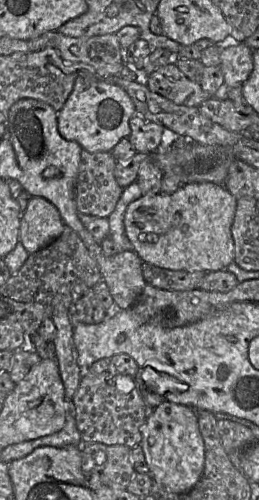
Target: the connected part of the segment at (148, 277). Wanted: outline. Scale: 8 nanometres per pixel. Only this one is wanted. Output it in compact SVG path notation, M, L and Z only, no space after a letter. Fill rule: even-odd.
M148 262L142 263L142 271L147 284L173 291L198 289L206 273L203 271L171 270Z

